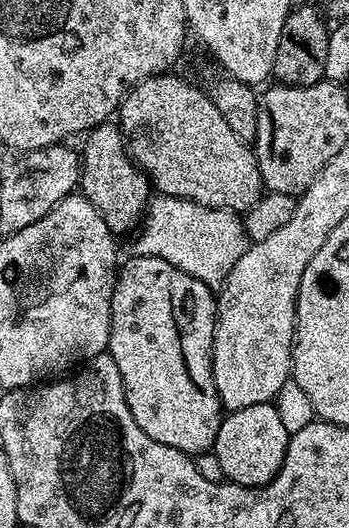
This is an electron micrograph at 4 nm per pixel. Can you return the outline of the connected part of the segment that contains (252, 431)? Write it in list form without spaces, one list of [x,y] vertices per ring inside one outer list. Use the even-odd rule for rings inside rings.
[[[271,402],[249,404],[249,408],[230,411],[220,421],[213,453],[221,460],[224,479],[242,486],[263,486],[272,482],[285,460],[289,431]]]

